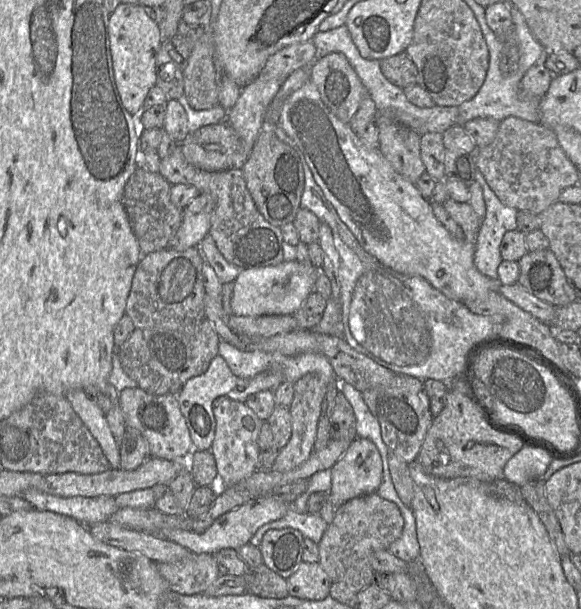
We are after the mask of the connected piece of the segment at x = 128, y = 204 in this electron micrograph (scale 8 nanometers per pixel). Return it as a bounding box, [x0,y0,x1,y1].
[122,166,183,255]

